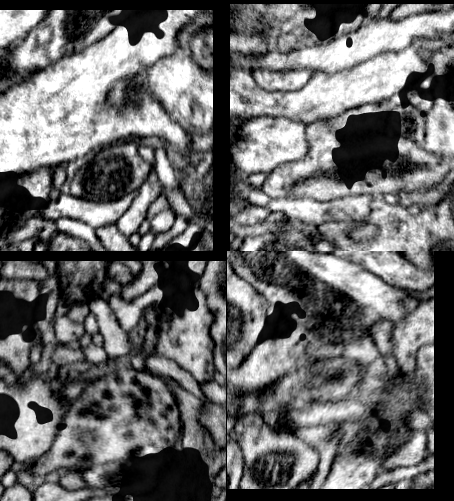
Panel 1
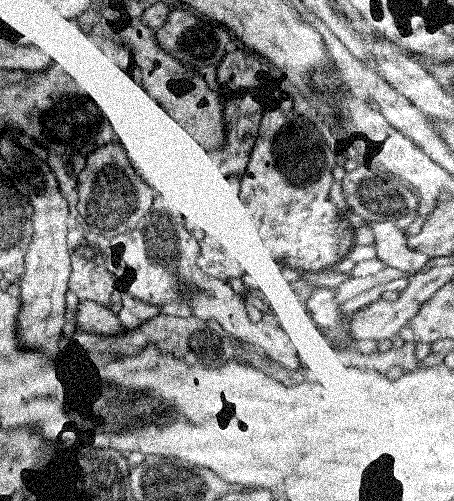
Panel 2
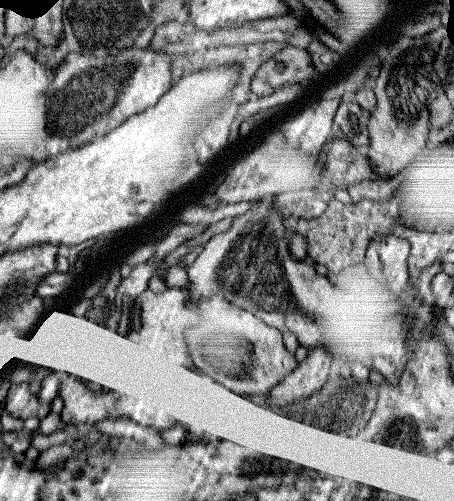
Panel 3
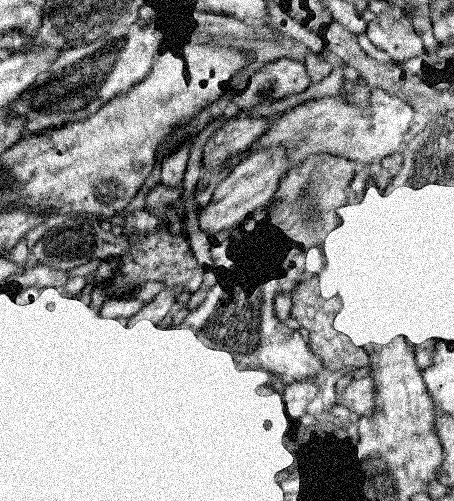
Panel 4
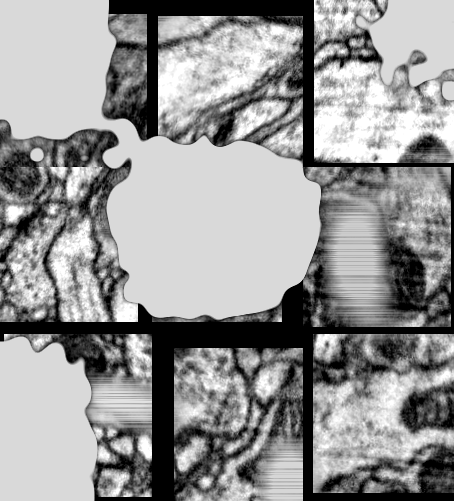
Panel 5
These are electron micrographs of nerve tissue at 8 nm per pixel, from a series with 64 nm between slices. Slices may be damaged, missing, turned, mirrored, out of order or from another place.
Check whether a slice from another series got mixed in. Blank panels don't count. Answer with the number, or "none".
none

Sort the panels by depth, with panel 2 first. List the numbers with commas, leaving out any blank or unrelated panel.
2, 5, 4, 3, 1

